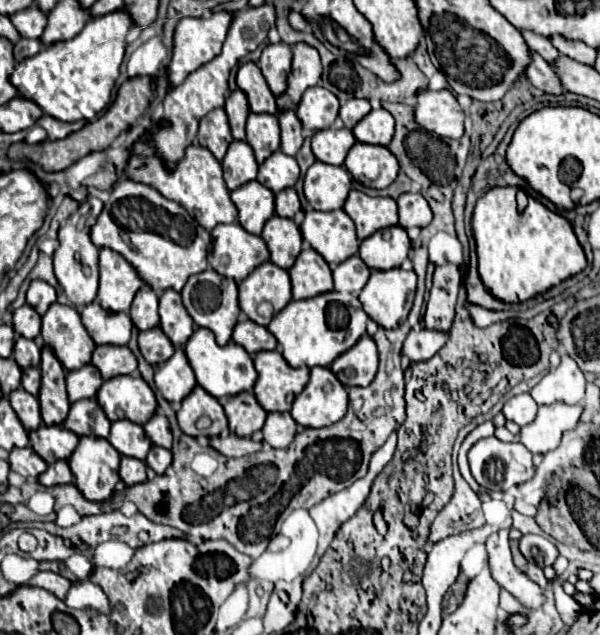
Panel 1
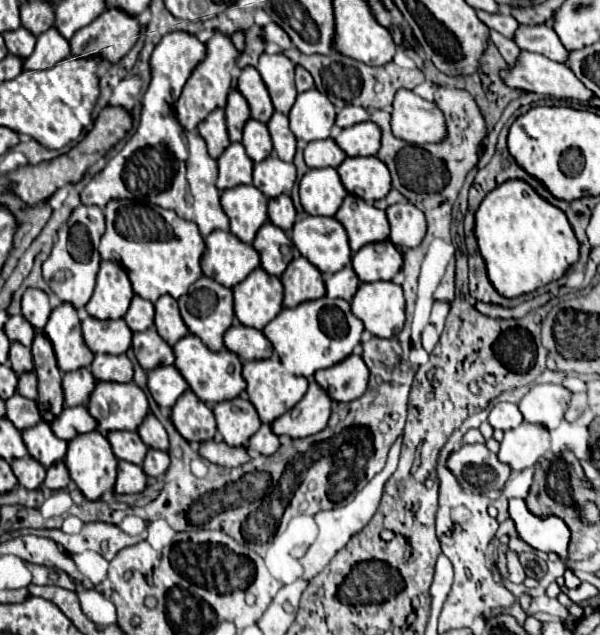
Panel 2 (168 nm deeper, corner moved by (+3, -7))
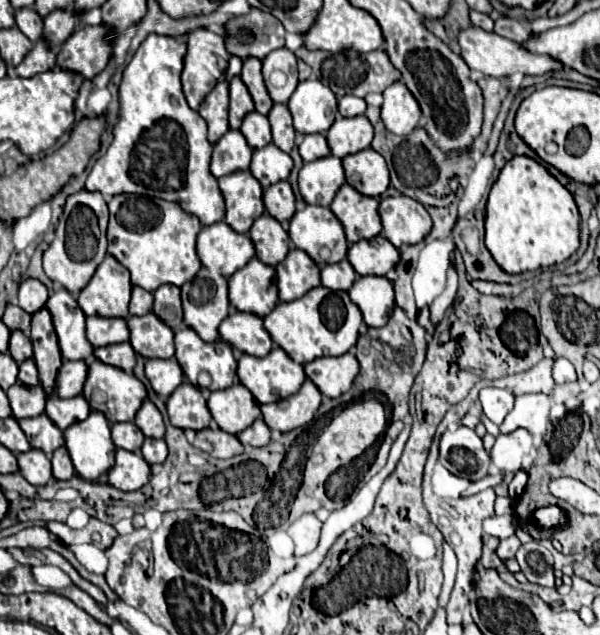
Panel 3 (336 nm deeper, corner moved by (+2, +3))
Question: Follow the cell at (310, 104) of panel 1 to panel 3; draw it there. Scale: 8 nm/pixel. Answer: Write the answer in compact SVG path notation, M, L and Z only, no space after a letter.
M319 80L299 82L287 106L293 116L293 126L301 134L327 132L337 114L335 94Z

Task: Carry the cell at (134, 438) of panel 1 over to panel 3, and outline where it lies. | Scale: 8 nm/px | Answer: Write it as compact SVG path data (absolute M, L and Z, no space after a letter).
M117 422L111 426L111 436L117 448L129 450L129 452L139 452L141 444L145 440L143 432L137 428L133 422Z

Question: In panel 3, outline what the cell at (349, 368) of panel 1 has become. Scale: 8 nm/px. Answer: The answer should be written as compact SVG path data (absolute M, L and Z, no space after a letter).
M351 352L337 358L333 356L317 358L305 364L307 378L319 388L323 396L329 398L337 398L345 394L351 388L357 372L359 372L359 362Z

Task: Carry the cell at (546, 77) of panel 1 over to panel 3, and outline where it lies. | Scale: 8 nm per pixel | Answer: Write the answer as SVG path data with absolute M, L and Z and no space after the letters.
M469 10L469 20L471 20L471 24L477 26L477 28L483 28L483 30L489 30L489 32L493 30L493 20L491 20L487 14Z

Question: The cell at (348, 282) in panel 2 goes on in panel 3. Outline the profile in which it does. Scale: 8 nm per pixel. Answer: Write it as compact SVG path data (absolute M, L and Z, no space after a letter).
M341 260L337 264L327 264L321 270L321 284L329 290L349 290L357 278L357 272L349 264L349 260Z

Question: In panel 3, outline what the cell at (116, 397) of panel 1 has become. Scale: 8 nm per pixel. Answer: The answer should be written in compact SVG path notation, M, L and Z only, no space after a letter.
M93 360L89 364L87 372L87 382L83 388L83 398L89 402L93 410L99 410L105 414L105 418L115 424L115 422L129 422L137 414L137 408L143 404L147 398L147 390L143 382L139 382L133 374L121 372L121 368L113 368L109 364L103 364L101 360Z

